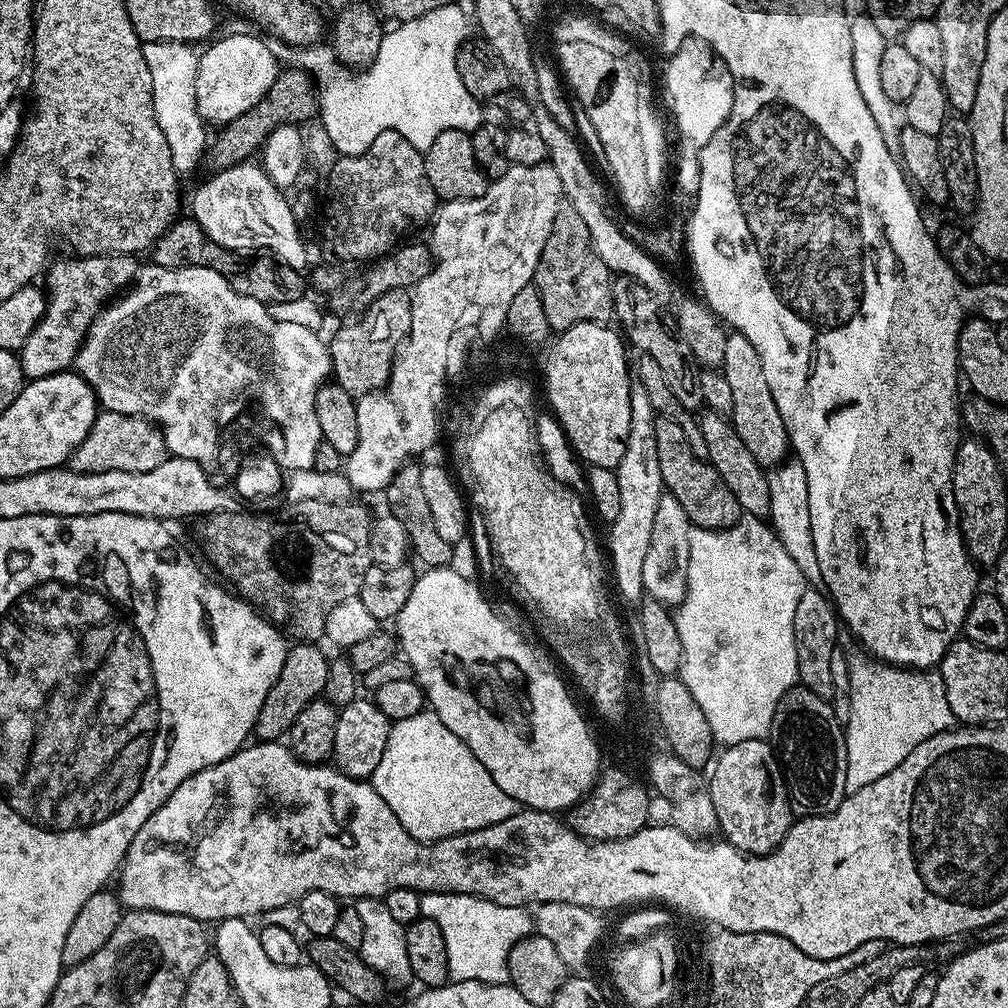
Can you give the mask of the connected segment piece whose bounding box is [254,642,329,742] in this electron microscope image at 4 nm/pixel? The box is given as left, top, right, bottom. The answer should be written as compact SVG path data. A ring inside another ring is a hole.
M296 642L284 653L282 674L270 686L270 694L266 694L266 702L262 702L262 710L258 710L254 736L260 742L276 742L287 737L290 726L294 726L294 718L302 714L302 706L317 699L326 686L329 657L312 642Z

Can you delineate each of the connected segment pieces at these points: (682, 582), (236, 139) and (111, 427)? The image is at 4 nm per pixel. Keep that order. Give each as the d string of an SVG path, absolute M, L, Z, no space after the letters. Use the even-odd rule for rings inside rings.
M663 495L654 516L654 530L650 530L650 550L642 562L644 591L651 599L667 606L679 606L688 589L688 563L690 562L690 534L694 525L688 520L686 510L678 498Z
M289 66L286 70L281 69L262 102L252 106L246 114L239 115L228 125L223 125L217 131L219 133L213 135L208 147L208 162L211 162L213 169L216 170L243 163L263 147L265 138L278 126L288 123L303 124L302 122L311 117L313 119L317 112L318 98L314 91L314 82L308 72L295 66Z
M101 411L94 426L90 426L90 434L86 434L86 438L82 438L80 445L72 451L70 467L73 472L145 472L154 470L154 466L162 466L169 455L163 432L151 420L121 412Z

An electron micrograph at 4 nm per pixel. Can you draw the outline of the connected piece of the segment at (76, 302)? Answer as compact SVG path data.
M132 254L71 259L53 259L46 269L48 284L44 317L34 326L30 338L26 338L18 353L20 365L28 380L46 378L55 372L71 369L75 365L78 350L84 345L88 328L105 305L135 281L138 271L137 257Z

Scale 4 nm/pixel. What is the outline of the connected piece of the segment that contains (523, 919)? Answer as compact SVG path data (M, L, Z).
M425 892L420 898L420 915L436 920L442 930L442 938L446 938L446 958L448 974L453 981L473 980L483 984L507 984L508 956L512 947L523 936L531 936L534 932L534 916L527 907L498 906L480 896L463 896L457 892Z

